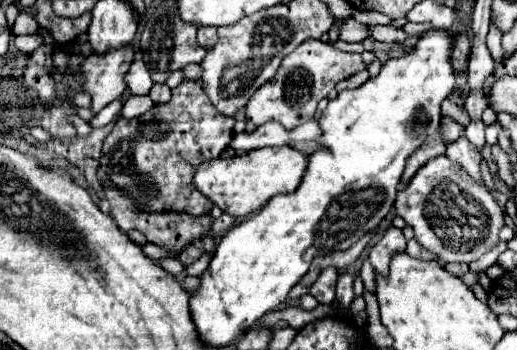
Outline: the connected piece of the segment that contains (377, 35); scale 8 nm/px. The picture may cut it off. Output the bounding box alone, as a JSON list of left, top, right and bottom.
[370,26,416,46]

